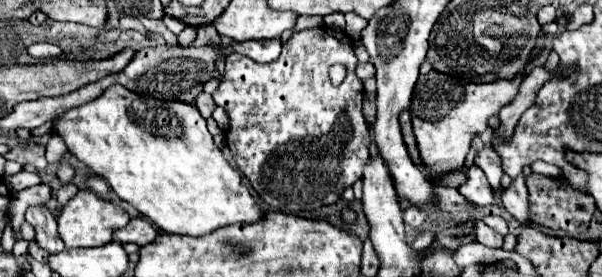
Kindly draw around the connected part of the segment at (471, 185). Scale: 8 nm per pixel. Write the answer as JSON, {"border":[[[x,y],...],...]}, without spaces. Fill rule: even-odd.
{"border":[[[476,165],[468,169],[468,181],[460,187],[460,193],[476,205],[492,205],[494,203],[494,189],[490,187],[484,171]]]}

